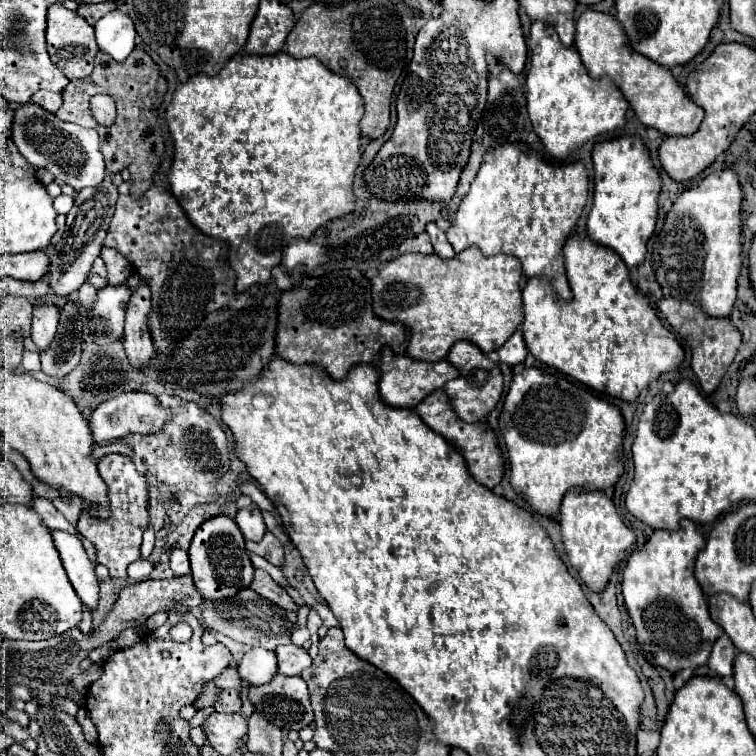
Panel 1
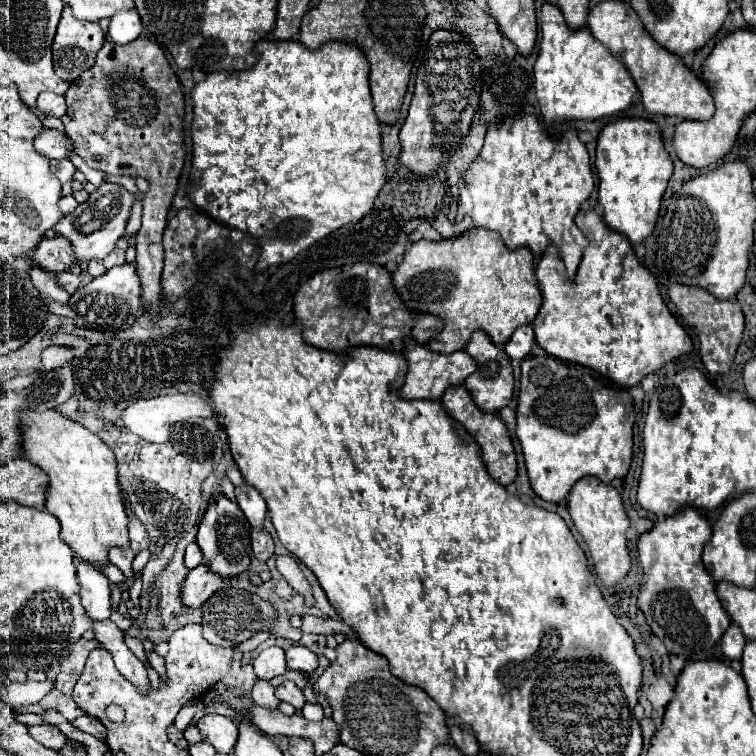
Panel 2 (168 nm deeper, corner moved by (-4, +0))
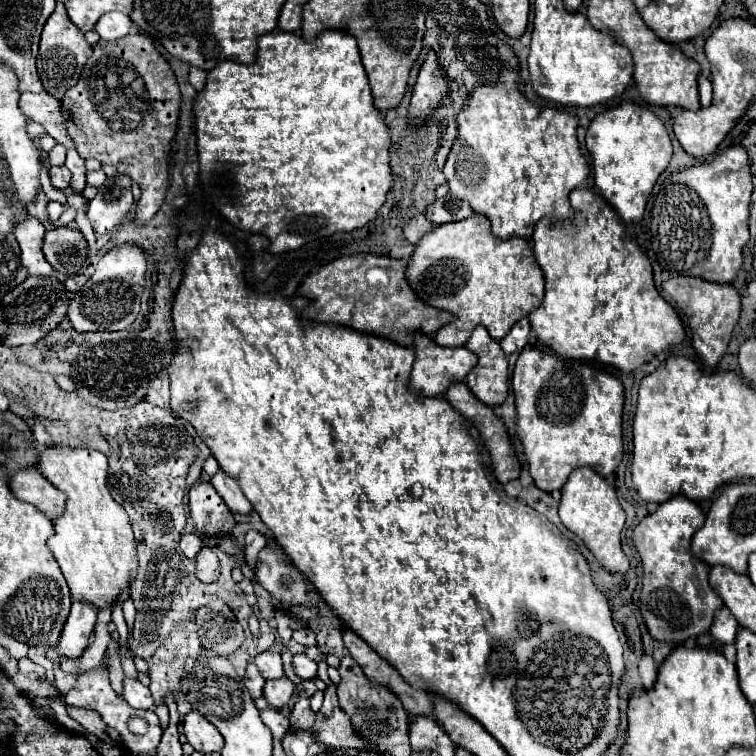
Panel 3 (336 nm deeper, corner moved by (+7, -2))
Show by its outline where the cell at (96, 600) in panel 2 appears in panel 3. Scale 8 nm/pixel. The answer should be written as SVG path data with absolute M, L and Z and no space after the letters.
M73 603L67 623L55 645L57 653L71 659L81 657L89 645L87 639L95 627L95 621L97 621L97 611L89 607L89 603Z

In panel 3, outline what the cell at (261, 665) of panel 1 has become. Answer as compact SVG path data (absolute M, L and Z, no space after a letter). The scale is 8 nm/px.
M265 651L257 657L257 667L261 671L261 675L265 679L279 679L285 675L283 671L283 661L281 661L281 655L279 653L273 653L273 651Z

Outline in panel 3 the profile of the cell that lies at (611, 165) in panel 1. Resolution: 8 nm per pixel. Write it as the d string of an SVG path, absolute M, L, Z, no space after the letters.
M621 101L617 107L599 113L591 121L587 129L587 149L593 157L595 185L599 187L599 193L615 207L625 223L639 221L657 177L665 171L673 155L663 121L641 103Z

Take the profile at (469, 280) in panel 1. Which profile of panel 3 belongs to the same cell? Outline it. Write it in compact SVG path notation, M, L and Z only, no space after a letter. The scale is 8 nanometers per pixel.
M477 213L463 221L445 223L441 227L437 227L435 231L431 231L429 235L425 235L415 245L415 253L407 267L407 279L409 279L411 287L415 289L415 293L421 297L421 301L457 315L455 321L447 323L435 335L435 341L441 347L465 345L477 325L487 327L487 331L493 339L503 339L517 319L527 317L537 305L541 305L543 291L545 291L545 277L543 277L541 267L535 261L529 241L523 237L517 237L517 235L509 237L509 239L495 237L491 233L489 219L485 219L485 215L477 215Z

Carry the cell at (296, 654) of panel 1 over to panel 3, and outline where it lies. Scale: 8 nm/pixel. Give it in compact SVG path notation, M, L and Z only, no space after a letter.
M293 655L293 667L303 681L317 679L317 663L311 661L307 655Z

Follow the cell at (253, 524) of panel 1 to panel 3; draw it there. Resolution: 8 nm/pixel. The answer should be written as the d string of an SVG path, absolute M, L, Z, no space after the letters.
M217 471L213 477L211 477L211 483L213 487L217 489L217 493L223 497L225 505L233 511L233 513L241 513L241 515L247 515L251 513L251 503L247 501L247 497L243 495L239 483L235 477L229 477L225 471Z

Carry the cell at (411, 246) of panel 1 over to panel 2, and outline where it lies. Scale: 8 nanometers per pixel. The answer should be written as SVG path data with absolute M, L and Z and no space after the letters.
M422 221L420 227L410 235L410 241L420 241L420 239L428 239L428 241L438 241L440 235L436 233L436 229L432 229L432 225L428 221Z

